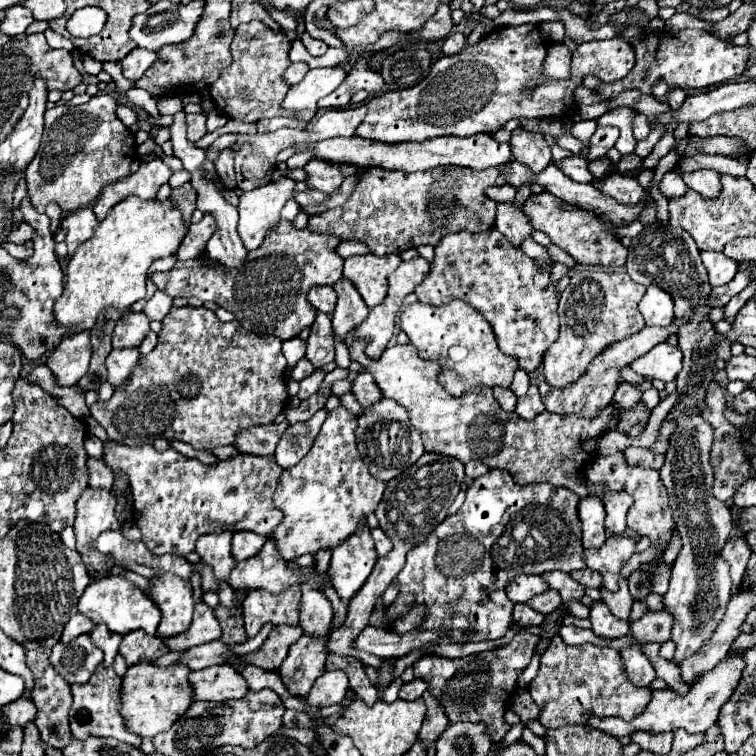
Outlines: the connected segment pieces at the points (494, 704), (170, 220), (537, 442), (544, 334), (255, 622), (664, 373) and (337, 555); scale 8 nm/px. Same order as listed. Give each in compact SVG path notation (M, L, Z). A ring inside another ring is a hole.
M518 631L508 645L494 651L484 651L478 655L460 657L460 659L424 655L414 663L414 675L424 679L430 685L432 697L440 701L450 723L456 723L456 721L484 723L492 743L500 743L500 739L504 739L504 735L510 729L510 725L504 721L504 713L508 709L512 693L516 691L518 675L530 663L532 653L540 643L540 639L542 639L540 635Z
M128 197L128 199L120 201L116 207L112 207L108 217L98 223L98 227L94 231L96 235L76 249L76 253L72 255L72 259L66 267L64 291L54 303L54 317L62 327L68 329L66 337L70 337L74 333L80 333L80 331L86 331L86 329L92 329L102 311L106 311L106 309L126 309L134 301L142 299L146 295L146 275L148 275L150 265L156 259L162 259L162 257L168 257L168 255L176 253L178 245L182 243L182 239L186 235L186 231L188 231L188 227L182 223L180 211L176 211L170 205L168 199L164 203L160 203L156 199L144 201L140 197Z
M356 339L350 347L350 357L358 363L362 363L368 373L374 375L378 387L382 389L384 397L390 397L394 401L398 401L400 405L404 405L410 411L410 423L422 433L422 441L426 451L434 451L434 453L442 453L442 455L450 455L450 457L458 457L462 463L468 463L470 459L474 461L482 461L484 465L488 465L490 469L506 469L512 477L514 483L518 485L530 485L530 483L550 483L554 487L568 487L570 491L574 491L578 497L588 497L588 487L584 481L578 481L578 475L582 479L582 471L594 457L596 457L596 449L598 449L598 439L600 435L608 433L608 423L612 417L616 417L616 431L628 435L628 431L640 421L640 419L648 419L650 417L650 409L640 401L636 407L630 409L620 409L614 401L600 411L600 415L596 415L596 419L584 419L578 415L552 415L548 411L542 411L540 415L536 415L536 419L532 421L524 421L520 419L520 415L514 415L504 411L500 407L500 403L496 403L492 389L488 387L476 387L476 391L468 391L462 397L454 397L448 395L448 391L444 391L444 387L440 387L438 383L438 375L440 375L440 365L432 363L428 359L420 359L416 347L412 343L408 345L392 345L388 349L384 349L380 359L368 359L364 353L364 341Z
M490 227L478 235L456 233L446 235L436 245L432 271L422 285L416 287L416 297L422 303L442 307L452 299L462 299L478 309L492 325L502 353L518 359L528 373L534 371L544 351L558 339L558 293L550 281L552 263L540 263L528 257L522 249L512 247L500 231Z
M286 587L282 593L248 591L242 601L246 635L256 635L264 623L298 625L298 605L300 587Z
M660 343L652 351L636 359L630 367L648 379L660 379L668 383L674 381L682 369L682 351L668 343Z
M366 521L360 523L358 531L352 537L348 537L344 543L332 549L328 575L338 597L344 603L350 603L352 597L360 591L368 575L372 573L376 559L378 555L374 551L374 543Z

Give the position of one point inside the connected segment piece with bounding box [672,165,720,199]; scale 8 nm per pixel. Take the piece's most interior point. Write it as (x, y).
(706, 182)

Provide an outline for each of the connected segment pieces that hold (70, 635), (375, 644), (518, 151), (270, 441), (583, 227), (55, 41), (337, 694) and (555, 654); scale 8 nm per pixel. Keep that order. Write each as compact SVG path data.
M76 613L70 621L68 621L68 625L64 627L64 631L62 631L62 643L70 643L72 639L76 639L78 635L84 635L84 633L90 633L92 629L94 629L96 625L86 617L86 615L82 615L82 613Z
M366 627L362 629L362 633L352 641L352 647L356 647L356 651L366 651L378 657L386 657L386 659L394 659L394 657L402 657L418 647L422 647L426 641L434 641L438 639L440 633L434 631L410 631L406 635L398 635L394 631L384 631L384 629L376 629L376 627Z
M516 129L512 133L510 145L512 145L514 159L528 165L530 171L534 171L534 173L544 171L544 167L548 167L548 163L552 159L550 145L548 145L548 141L544 139L542 133Z
M270 423L270 425L258 425L258 427L250 427L238 433L234 447L240 453L252 453L252 455L260 455L260 457L268 457L274 455L274 449L284 433L284 429L288 427L288 423Z
M548 191L540 195L530 195L524 203L524 213L528 215L534 229L544 231L552 243L562 247L568 255L574 257L574 261L584 265L602 265L602 267L622 267L628 257L628 249L620 243L620 239L602 227L600 217L592 215L590 211L584 211L576 205L568 205L562 199L556 199Z
M46 29L46 31L44 31L44 35L46 35L48 45L50 45L52 49L66 49L66 51L74 51L74 43L70 43L70 41L68 41L68 39L64 39L62 35L54 33L52 29Z
M326 671L312 685L306 703L314 707L328 707L334 703L342 703L346 691L348 691L348 677L344 675L344 671Z
M558 635L552 637L548 649L542 653L540 671L528 691L540 707L538 721L548 729L570 723L584 725L584 721L580 721L584 711L594 711L598 717L620 717L630 721L642 713L648 699L652 699L650 687L636 687L628 675L624 675L624 665L616 649L598 647L592 643L570 647L562 643Z

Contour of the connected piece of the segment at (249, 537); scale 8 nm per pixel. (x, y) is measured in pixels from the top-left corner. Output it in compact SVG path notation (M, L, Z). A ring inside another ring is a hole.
M238 531L232 537L232 557L236 561L240 559L248 559L252 555L256 555L256 551L260 551L260 547L266 543L266 537L250 533L250 531Z

